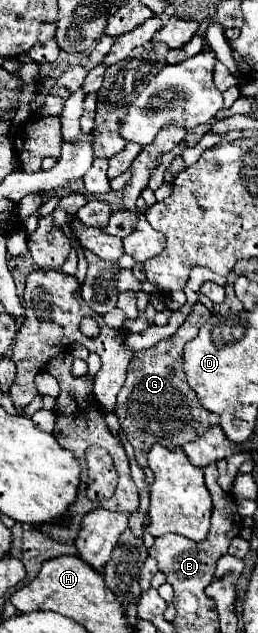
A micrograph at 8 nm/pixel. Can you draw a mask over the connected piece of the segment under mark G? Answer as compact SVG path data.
M195 303L193 313L177 329L175 335L159 341L149 349L135 351L133 361L129 363L129 369L127 369L127 381L121 393L117 395L115 415L119 419L123 433L127 436L127 441L135 449L135 457L141 469L145 471L147 483L153 481L153 471L147 465L147 451L151 449L153 443L161 443L173 449L187 441L193 441L193 437L199 437L211 425L219 425L219 417L201 407L195 393L189 391L189 385L185 385L185 373L181 373L181 353L185 343L197 335L197 329L209 317L211 317L211 311L205 305Z

